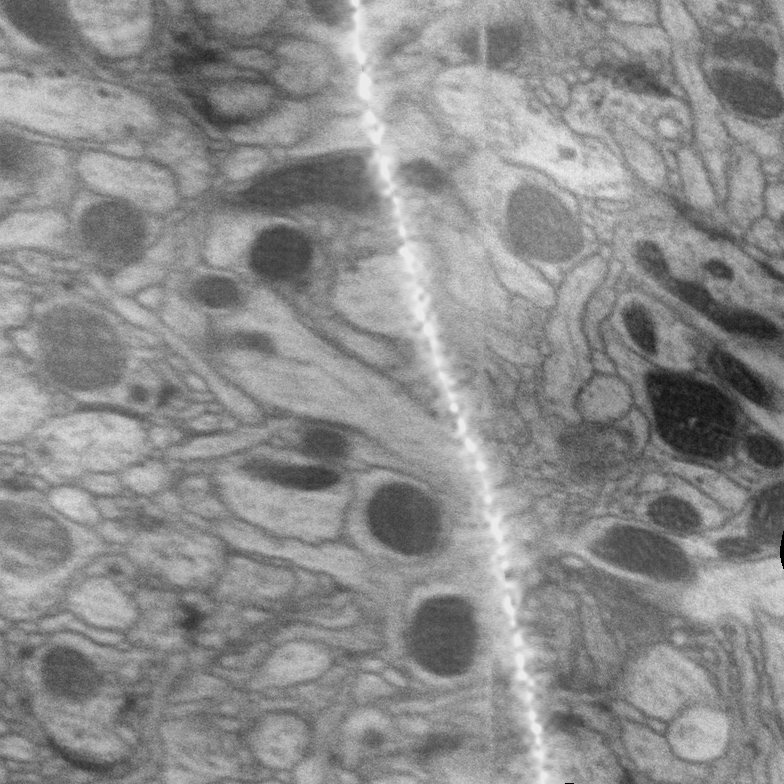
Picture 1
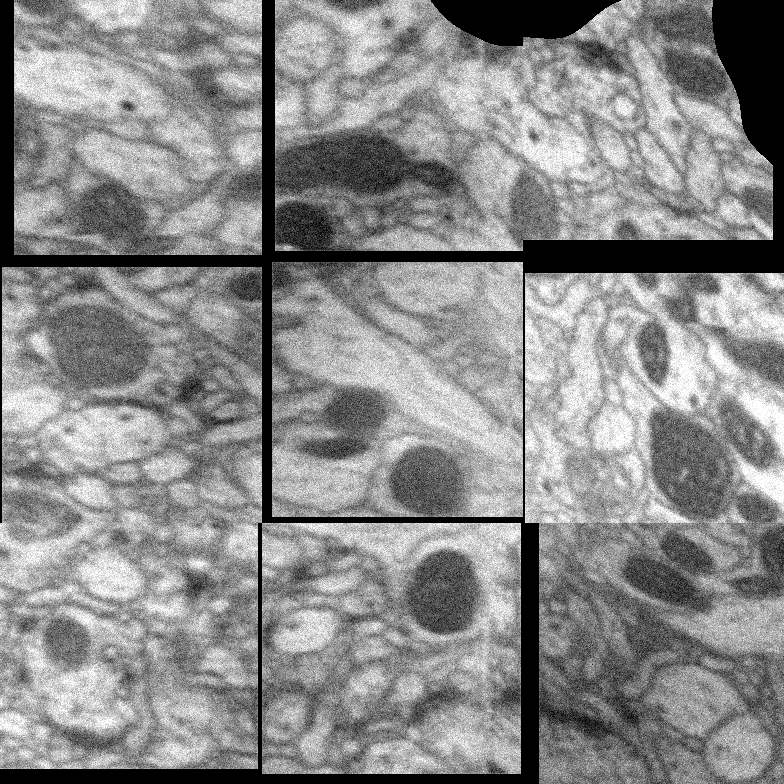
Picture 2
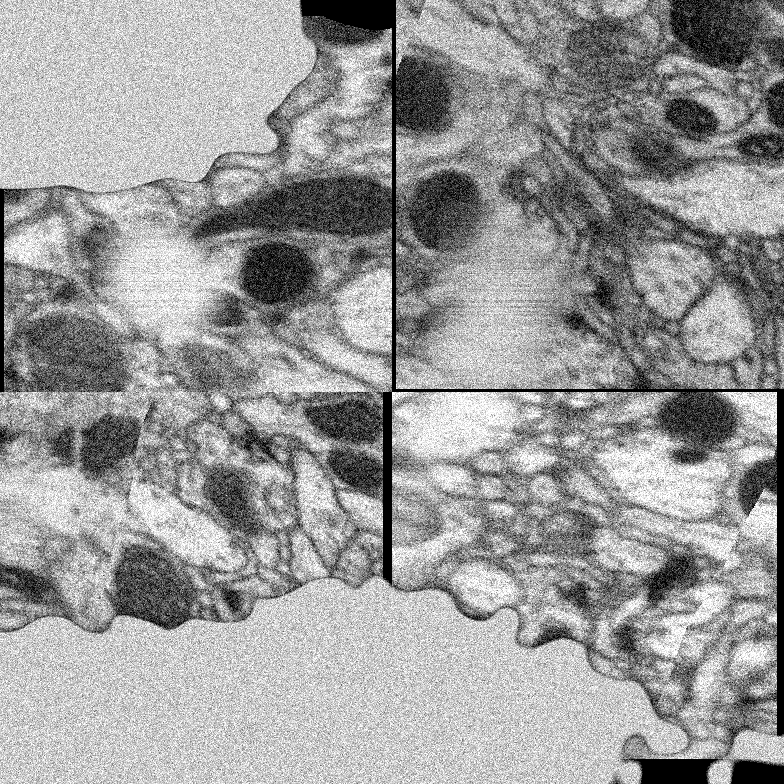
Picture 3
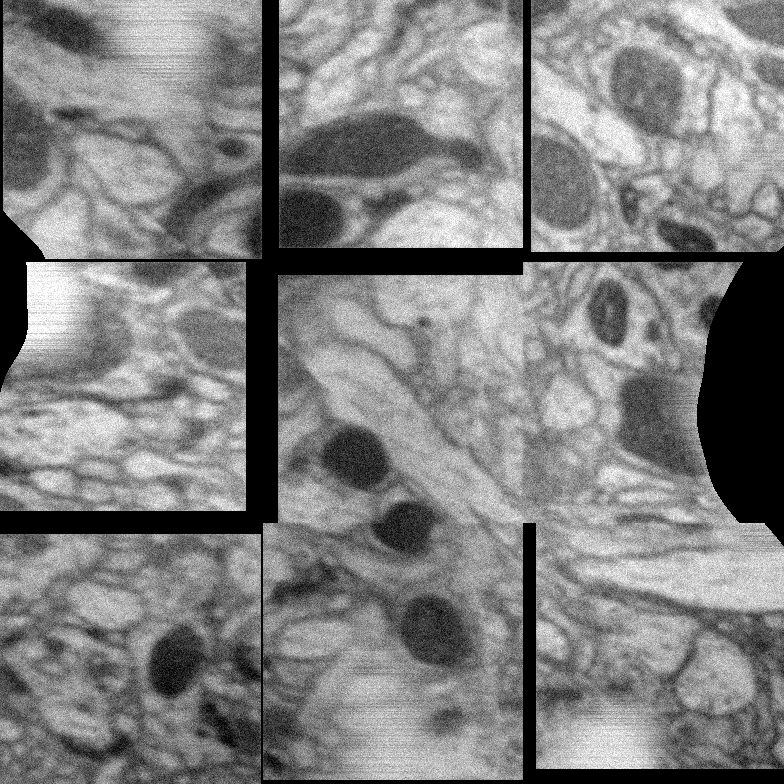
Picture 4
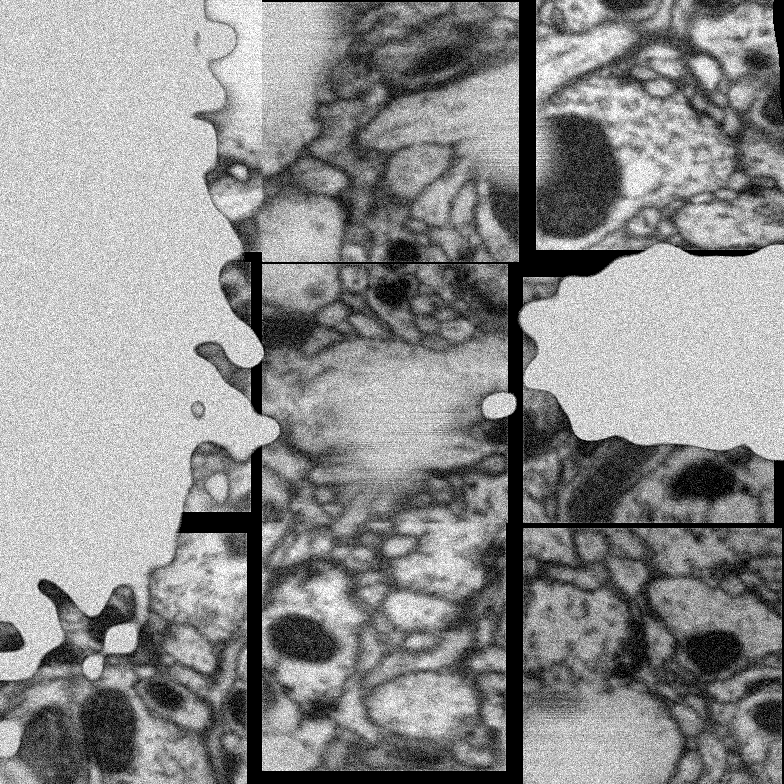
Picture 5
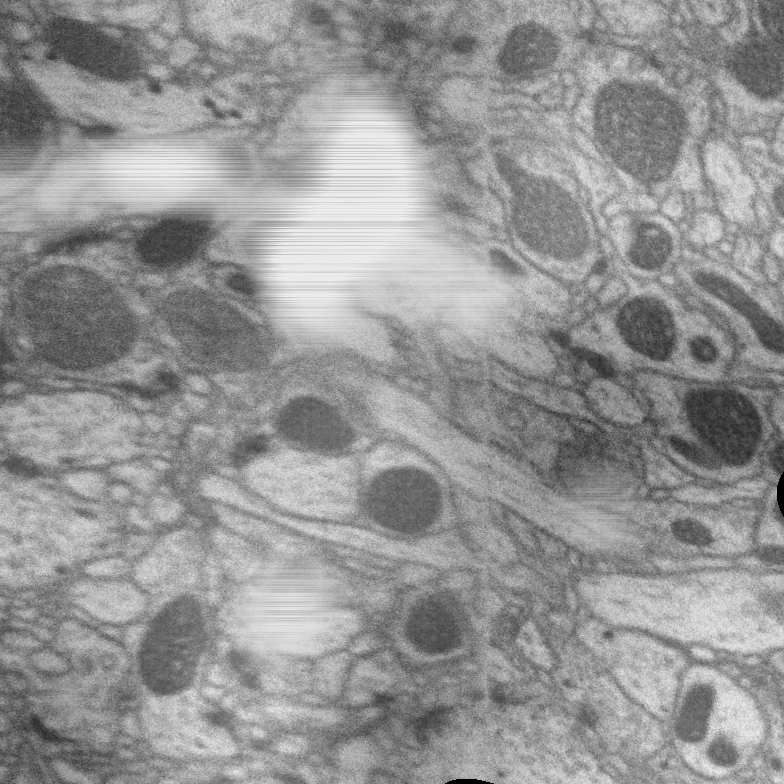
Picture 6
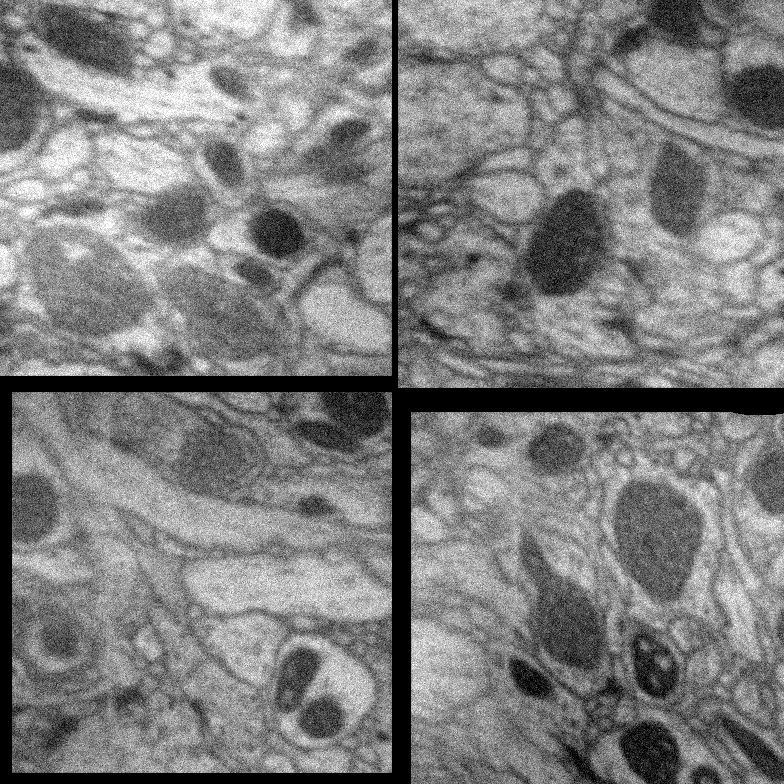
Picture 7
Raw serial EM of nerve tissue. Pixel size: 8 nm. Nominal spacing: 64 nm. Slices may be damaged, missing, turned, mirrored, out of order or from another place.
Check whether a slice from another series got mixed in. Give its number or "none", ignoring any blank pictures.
5

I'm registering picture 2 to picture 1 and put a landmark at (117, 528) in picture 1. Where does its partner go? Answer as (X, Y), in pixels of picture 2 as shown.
(130, 516)

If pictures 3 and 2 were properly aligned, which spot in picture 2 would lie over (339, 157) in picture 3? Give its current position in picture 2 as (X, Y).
(350, 116)

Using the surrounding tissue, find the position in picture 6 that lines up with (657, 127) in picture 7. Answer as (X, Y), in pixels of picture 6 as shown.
(281, 529)

